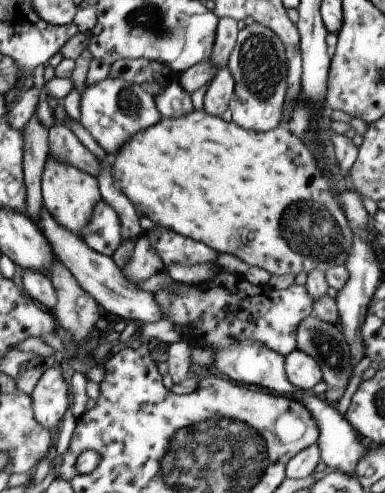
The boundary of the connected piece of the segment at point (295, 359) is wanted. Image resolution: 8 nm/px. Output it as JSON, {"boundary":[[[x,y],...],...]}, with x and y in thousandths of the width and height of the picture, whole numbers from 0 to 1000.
{"boundary":[[[766,706],[738,722],[738,757],[774,795],[803,791],[836,771],[836,755],[816,726]]]}

